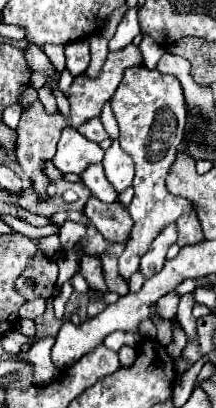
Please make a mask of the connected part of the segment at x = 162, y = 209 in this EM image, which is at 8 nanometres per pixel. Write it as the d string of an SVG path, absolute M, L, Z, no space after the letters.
M139 65L125 69L123 79L111 97L111 109L119 123L119 143L133 157L135 165L134 197L127 208L134 226L125 251L119 257L119 275L129 281L129 277L139 269L139 259L147 253L161 229L177 221L177 217L193 211L193 205L187 199L175 197L165 187L169 167L175 161L179 145L183 143L187 103L177 77L163 75L157 69L149 71Z

